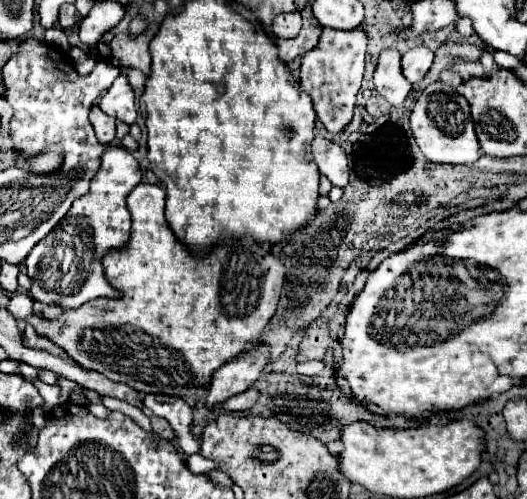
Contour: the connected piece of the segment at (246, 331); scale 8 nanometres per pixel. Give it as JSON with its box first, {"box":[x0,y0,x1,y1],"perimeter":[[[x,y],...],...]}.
{"box":[32,182,284,396],"perimeter":[[[144,182],[134,187],[132,192],[130,192],[130,196],[128,196],[128,210],[132,212],[132,236],[130,236],[130,240],[122,248],[106,252],[104,258],[102,258],[102,266],[106,270],[104,272],[106,280],[122,294],[120,298],[98,298],[98,300],[92,300],[92,302],[86,302],[80,308],[66,310],[56,320],[44,320],[44,318],[38,318],[38,316],[32,316],[32,326],[36,328],[38,334],[48,336],[52,342],[56,342],[58,346],[62,346],[74,360],[78,360],[88,370],[96,370],[96,372],[104,374],[106,378],[110,378],[114,382],[124,382],[130,388],[138,390],[140,394],[148,394],[148,392],[156,394],[156,392],[160,392],[160,394],[180,396],[180,390],[186,388],[186,386],[206,386],[210,382],[212,374],[222,364],[234,360],[240,352],[244,352],[244,348],[246,348],[248,342],[260,338],[260,334],[264,332],[264,328],[268,326],[268,322],[272,320],[272,316],[276,312],[276,304],[278,304],[278,298],[280,298],[280,288],[282,288],[282,282],[284,282],[284,266],[282,266],[282,262],[278,258],[274,258],[270,254],[270,246],[268,244],[256,244],[252,238],[230,240],[230,242],[226,242],[222,246],[216,246],[212,250],[210,258],[206,258],[206,260],[192,258],[188,254],[188,250],[176,240],[176,236],[172,234],[172,230],[166,224],[166,218],[164,218],[164,200],[166,200],[164,188],[160,188],[156,184],[144,184]]]}

